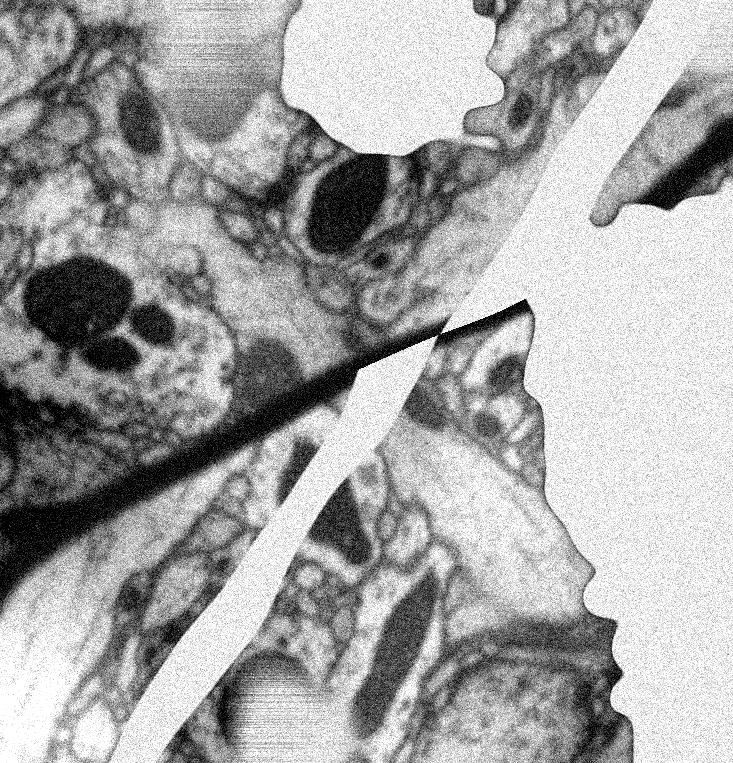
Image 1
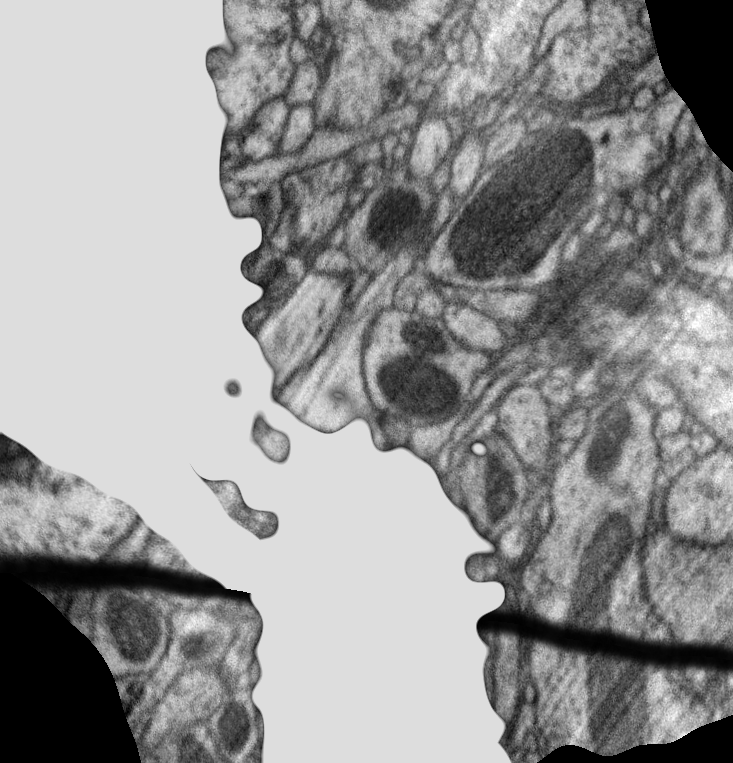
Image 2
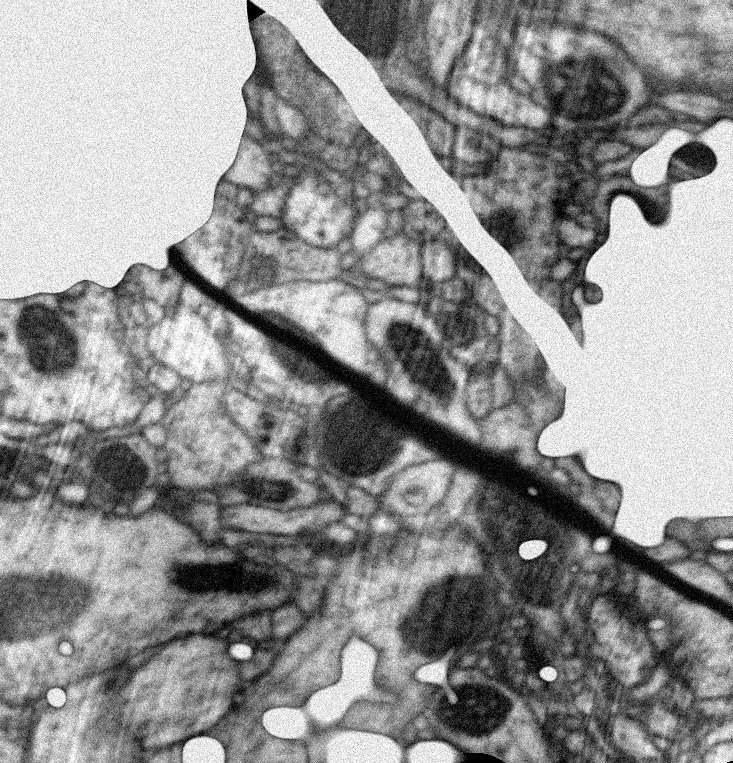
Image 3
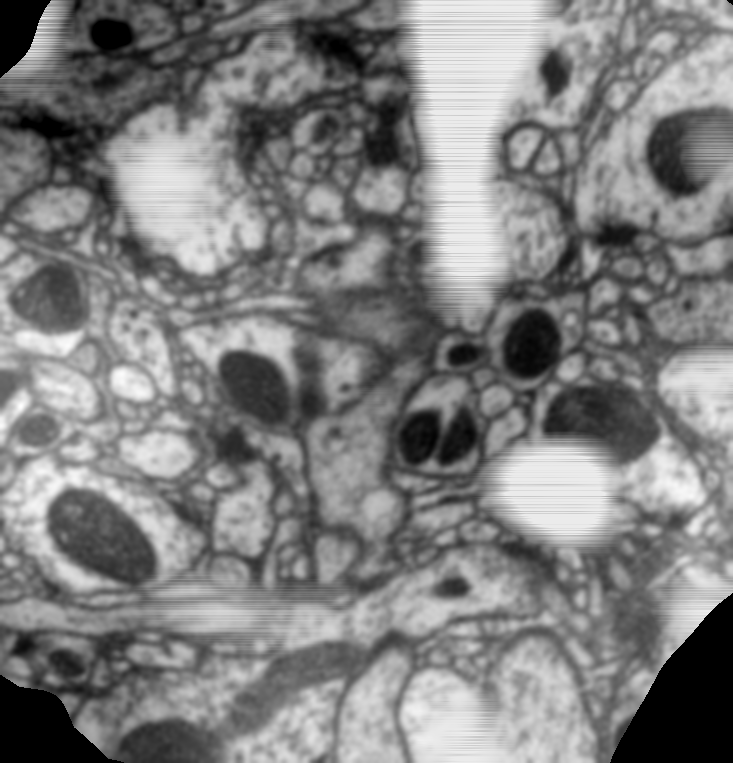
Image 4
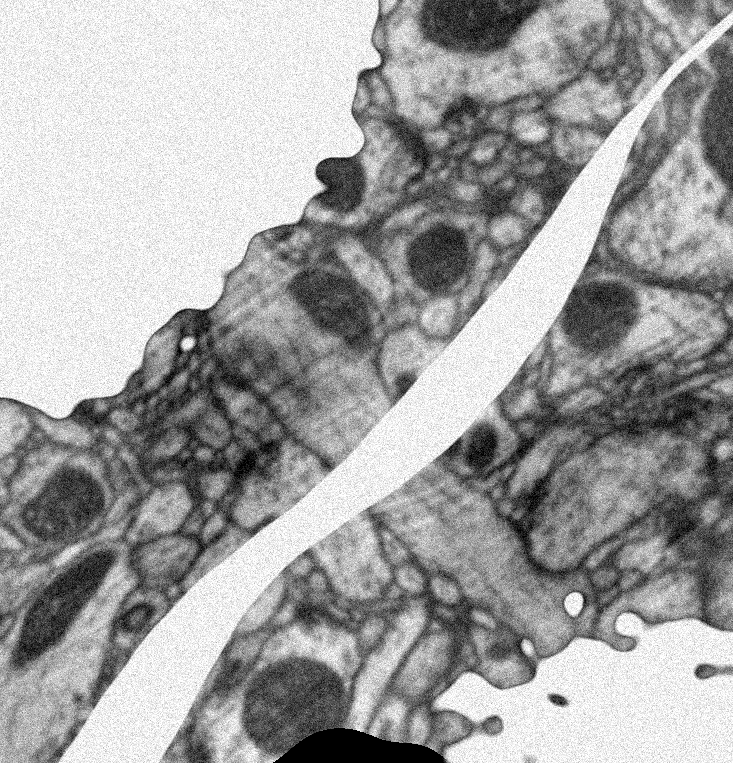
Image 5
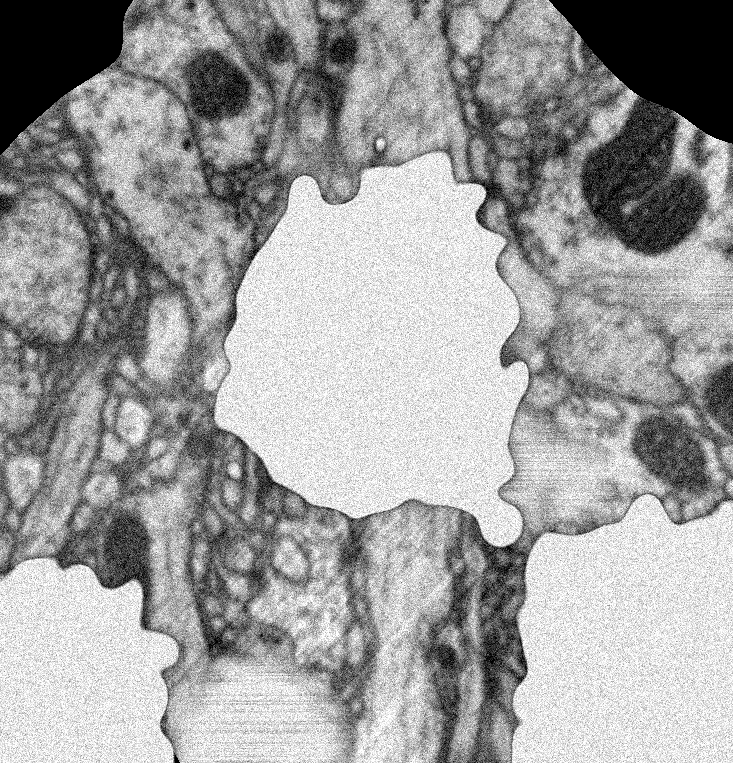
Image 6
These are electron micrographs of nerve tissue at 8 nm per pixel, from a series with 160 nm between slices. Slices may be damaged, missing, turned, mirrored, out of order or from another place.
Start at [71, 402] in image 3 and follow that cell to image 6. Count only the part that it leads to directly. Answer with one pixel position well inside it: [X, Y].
[183, 43]

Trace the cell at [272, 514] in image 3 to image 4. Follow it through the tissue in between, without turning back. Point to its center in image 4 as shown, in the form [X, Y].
[430, 522]

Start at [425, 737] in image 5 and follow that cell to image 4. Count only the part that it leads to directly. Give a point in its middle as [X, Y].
[181, 654]

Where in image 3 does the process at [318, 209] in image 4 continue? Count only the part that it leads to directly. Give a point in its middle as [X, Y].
[398, 261]

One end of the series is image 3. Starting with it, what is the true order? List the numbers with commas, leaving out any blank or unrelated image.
3, 2, 4, 5, 1, 6

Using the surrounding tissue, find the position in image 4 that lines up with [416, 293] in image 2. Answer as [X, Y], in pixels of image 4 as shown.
[503, 388]

